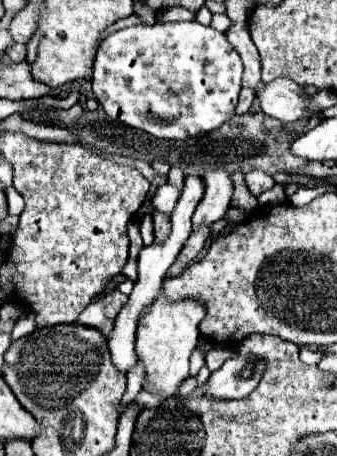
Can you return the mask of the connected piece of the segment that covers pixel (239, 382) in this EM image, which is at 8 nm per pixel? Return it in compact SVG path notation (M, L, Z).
M235 354L213 372L205 384L205 394L217 400L237 400L249 396L265 372L265 362L259 356Z

